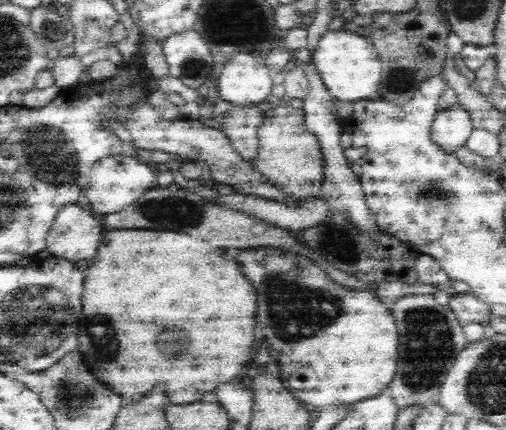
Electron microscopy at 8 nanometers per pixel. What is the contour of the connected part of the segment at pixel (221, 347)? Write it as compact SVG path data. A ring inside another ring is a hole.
M114 230L114 232L108 232L108 234L104 236L104 242L99 244L98 254L96 254L94 262L90 264L90 268L88 268L88 276L86 276L86 280L84 280L84 300L82 300L82 308L84 308L84 312L82 312L82 318L78 323L78 350L82 353L82 360L84 363L86 363L86 365L88 365L88 367L90 367L92 373L96 374L96 376L98 376L102 382L106 382L106 385L116 390L116 393L122 396L121 406L127 405L130 402L134 402L134 400L140 400L142 396L146 396L146 392L148 392L148 390L152 390L156 384L162 384L162 382L166 384L166 394L168 394L168 398L170 398L170 402L172 402L172 404L190 404L190 402L201 401L202 396L204 396L206 392L213 392L213 390L216 390L218 386L234 380L234 378L240 374L240 370L244 368L244 364L248 362L248 358L250 358L250 354L252 354L252 336L254 336L254 326L256 326L256 292L254 292L252 284L246 280L246 276L244 276L244 272L242 272L240 264L234 260L235 257L232 252L233 249L214 248L210 246L208 241L200 242L200 240L196 240L196 237L190 236L190 234L182 234L182 232Z

